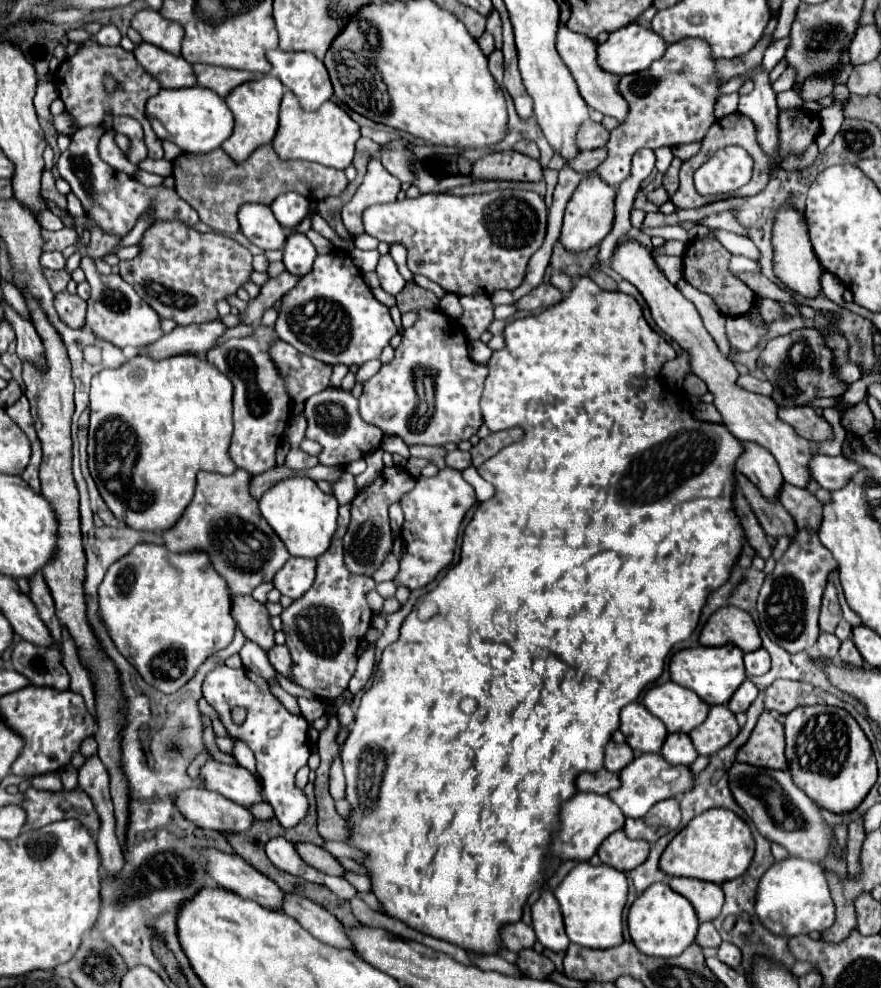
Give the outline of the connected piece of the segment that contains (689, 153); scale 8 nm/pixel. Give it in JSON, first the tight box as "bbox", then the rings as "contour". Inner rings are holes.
{"bbox":[672,142,700,160],"contour":[[[700,142],[686,144],[686,146],[674,146],[674,148],[672,148],[674,156],[678,156],[680,160],[690,160],[698,150],[700,150]]]}

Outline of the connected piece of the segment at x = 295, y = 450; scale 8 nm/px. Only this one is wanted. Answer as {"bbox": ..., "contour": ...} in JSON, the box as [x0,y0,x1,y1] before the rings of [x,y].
{"bbox":[286,446,318,470],"contour":[[[292,446],[290,452],[286,454],[286,466],[292,468],[292,470],[304,470],[304,468],[312,468],[316,464],[318,464],[318,458],[316,456],[308,456],[298,446]]]}

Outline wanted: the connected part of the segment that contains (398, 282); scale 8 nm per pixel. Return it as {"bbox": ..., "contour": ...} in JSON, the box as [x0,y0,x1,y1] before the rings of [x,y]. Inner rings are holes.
{"bbox":[376,254,406,296],"contour":[[[390,254],[380,256],[376,274],[378,274],[378,278],[380,278],[380,284],[382,284],[382,290],[384,290],[384,292],[388,292],[388,294],[392,294],[392,296],[396,296],[396,294],[402,292],[402,288],[404,288],[406,282],[404,282],[404,278],[400,276],[400,272],[398,272],[398,268],[396,268],[396,264],[394,264],[394,260],[392,260]]]}

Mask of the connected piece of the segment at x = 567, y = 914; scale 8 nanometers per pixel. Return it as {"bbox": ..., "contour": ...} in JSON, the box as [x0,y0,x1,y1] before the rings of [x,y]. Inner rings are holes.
{"bbox":[554,862,628,948],"contour":[[[588,862],[578,864],[554,890],[560,904],[564,926],[570,942],[586,948],[614,948],[624,942],[622,934],[622,912],[628,898],[628,880],[624,872],[602,866],[590,866]]]}

